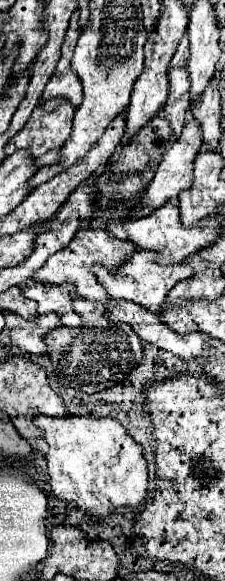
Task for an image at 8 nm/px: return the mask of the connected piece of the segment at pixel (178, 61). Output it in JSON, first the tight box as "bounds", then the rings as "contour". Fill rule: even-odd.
{"bounds":[170,35,188,67],"contour":[[[184,35],[184,37],[180,39],[180,43],[178,43],[178,49],[176,49],[170,65],[172,65],[172,67],[184,67],[186,63],[188,63],[188,37]]]}

